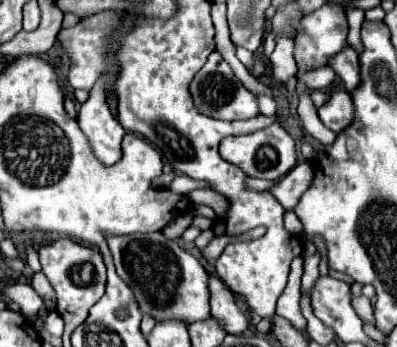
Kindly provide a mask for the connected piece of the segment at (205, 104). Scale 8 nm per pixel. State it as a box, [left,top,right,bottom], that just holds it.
[190,52,260,120]

